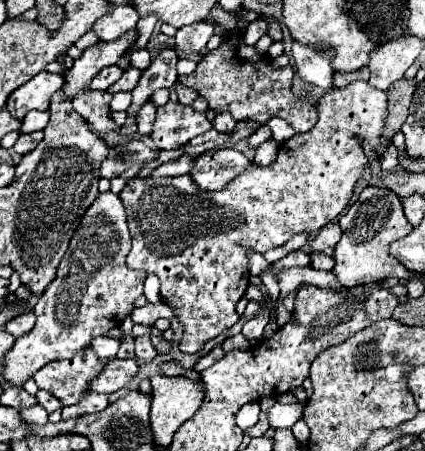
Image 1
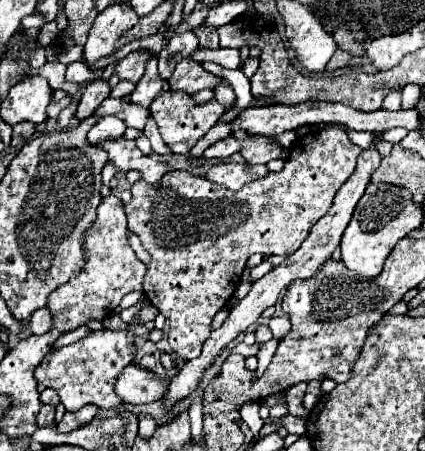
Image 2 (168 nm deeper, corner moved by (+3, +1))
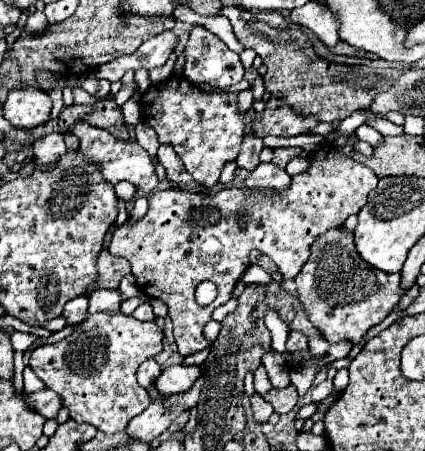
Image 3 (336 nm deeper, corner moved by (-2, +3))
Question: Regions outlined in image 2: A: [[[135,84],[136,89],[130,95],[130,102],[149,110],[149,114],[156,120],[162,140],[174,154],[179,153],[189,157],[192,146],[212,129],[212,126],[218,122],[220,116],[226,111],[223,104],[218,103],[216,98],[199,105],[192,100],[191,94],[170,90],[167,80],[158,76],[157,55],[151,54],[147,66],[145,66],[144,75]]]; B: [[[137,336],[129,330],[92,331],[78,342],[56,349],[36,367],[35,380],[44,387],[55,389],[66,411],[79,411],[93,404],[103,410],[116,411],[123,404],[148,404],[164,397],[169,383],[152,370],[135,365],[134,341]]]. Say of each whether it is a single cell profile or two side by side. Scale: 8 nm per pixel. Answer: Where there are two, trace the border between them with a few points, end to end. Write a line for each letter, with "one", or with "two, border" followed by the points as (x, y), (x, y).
A: two, border (169, 90), (158, 94), (151, 101), (149, 109)
B: two, border (131, 363), (119, 372), (112, 384), (113, 391), (123, 403)

